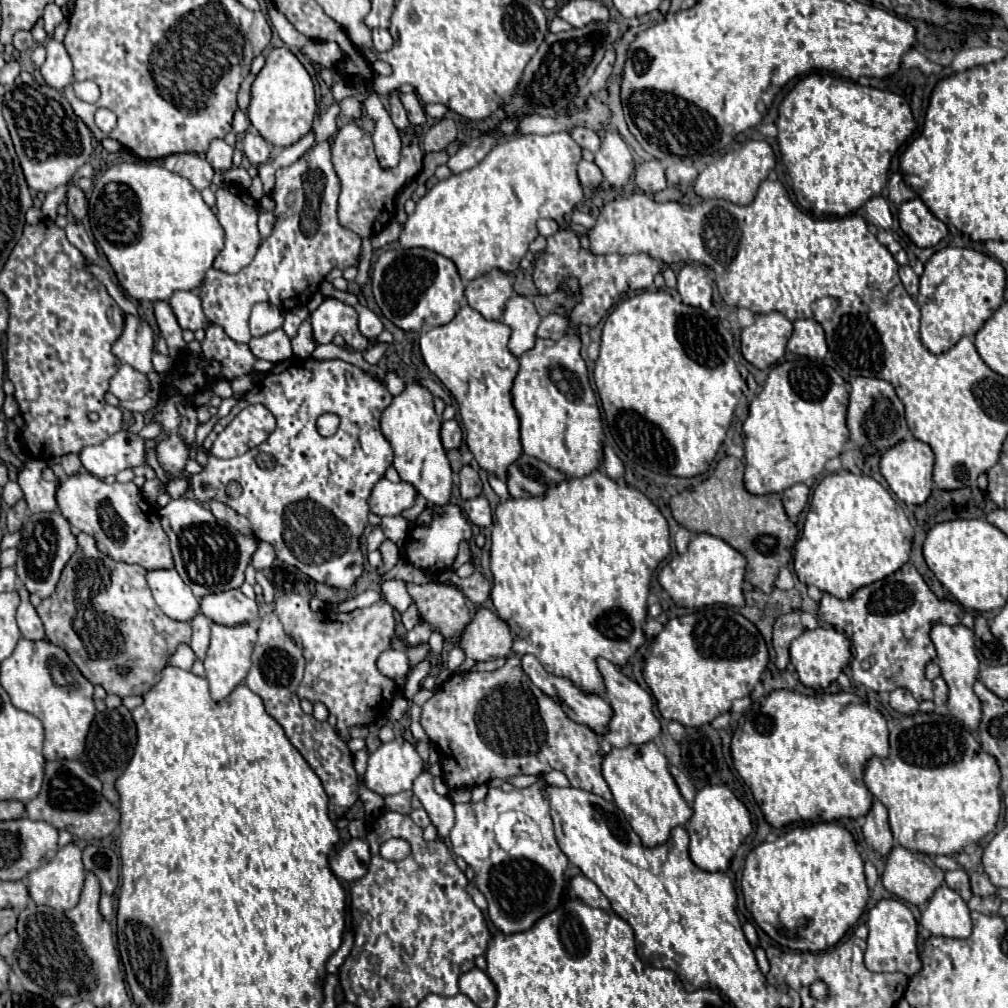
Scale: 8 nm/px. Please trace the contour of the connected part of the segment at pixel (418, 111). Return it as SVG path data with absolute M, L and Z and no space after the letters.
M401 94L401 102L403 102L403 106L407 110L407 116L409 116L409 122L413 126L423 126L427 122L425 112L421 108L421 102L415 94Z

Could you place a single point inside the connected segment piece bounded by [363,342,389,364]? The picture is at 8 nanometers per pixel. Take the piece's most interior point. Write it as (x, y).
(372, 355)

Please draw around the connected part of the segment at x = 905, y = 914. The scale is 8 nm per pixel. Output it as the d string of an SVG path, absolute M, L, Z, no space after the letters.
M881 900L875 908L871 908L867 928L869 938L865 950L865 966L871 972L903 972L913 976L921 970L921 960L917 954L917 920L901 900Z

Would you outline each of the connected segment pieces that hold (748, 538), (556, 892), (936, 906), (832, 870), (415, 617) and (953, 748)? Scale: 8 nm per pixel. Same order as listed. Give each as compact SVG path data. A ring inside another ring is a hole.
M725 456L717 462L715 472L695 488L687 488L671 498L673 518L685 526L689 532L707 532L711 536L723 538L735 550L747 558L747 574L755 588L771 592L779 568L787 566L791 560L791 548L797 540L797 526L787 518L779 494L755 496L743 486L745 464L739 458Z
M535 782L529 788L513 788L511 792L503 792L501 788L489 788L487 798L481 802L455 804L455 826L449 836L453 852L473 868L473 882L479 888L479 892L487 898L489 918L495 924L495 928L503 934L531 930L537 920L557 910L561 900L567 898L565 870L569 866L569 860L555 840L553 822L549 814L549 800L541 792L543 784L545 782ZM509 810L517 810L533 818L533 822L539 824L539 830L543 834L541 842L523 846L521 858L513 858L511 852L505 852L495 842L493 824L503 812Z
M947 884L937 888L927 902L927 908L921 914L921 926L933 936L949 938L969 938L973 932L967 902L963 902L963 898Z
M819 822L797 826L781 834L775 842L763 842L749 852L743 870L743 896L745 906L755 922L777 944L797 952L821 952L835 946L849 928L857 924L865 912L869 890L863 872L863 858L857 852L857 844L849 830L836 822Z
M411 604L411 606L401 614L401 622L403 622L405 630L411 630L411 628L415 628L415 626L421 622L421 614L419 614L419 610L417 610L415 604Z
M941 714L905 716L889 736L891 752L887 758L871 758L865 766L865 784L869 792L889 810L889 824L899 846L927 856L957 854L965 846L979 842L995 830L1001 812L999 782L1001 772L995 756L987 754L977 738L955 718Z

